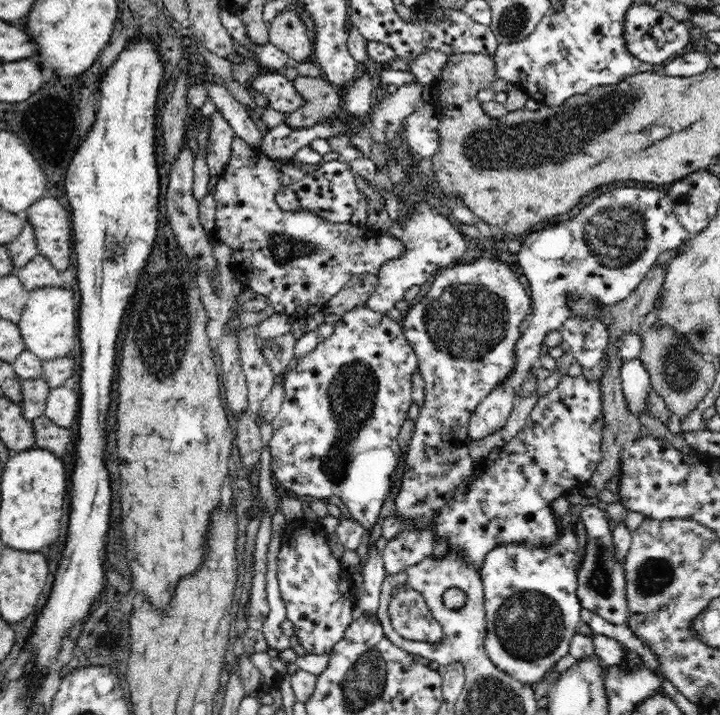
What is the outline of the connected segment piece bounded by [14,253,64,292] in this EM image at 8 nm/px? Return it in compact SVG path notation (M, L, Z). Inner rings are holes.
M40 253L29 263L21 266L14 274L29 292L42 287L62 287L64 285L60 272L54 268L48 258Z

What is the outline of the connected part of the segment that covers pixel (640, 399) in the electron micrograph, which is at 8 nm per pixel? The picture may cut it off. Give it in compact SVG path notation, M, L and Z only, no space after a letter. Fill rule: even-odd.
M638 358L626 360L620 366L620 378L627 407L634 416L646 414L646 402L651 387L650 375L643 362Z

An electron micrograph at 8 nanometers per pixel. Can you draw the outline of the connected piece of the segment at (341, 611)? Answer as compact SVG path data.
M303 527L294 530L288 540L282 542L277 557L277 580L281 598L286 606L287 619L294 625L294 635L308 654L330 653L334 645L344 638L346 629L359 619L352 596L354 590L351 574L342 567L340 560L334 558L328 546L324 536L318 536L313 527Z

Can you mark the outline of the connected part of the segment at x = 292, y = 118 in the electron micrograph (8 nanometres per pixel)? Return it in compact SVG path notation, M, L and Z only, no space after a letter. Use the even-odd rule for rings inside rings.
M299 76L288 85L291 89L298 91L298 94L301 94L300 108L285 115L284 123L289 127L293 129L311 127L313 124L320 123L323 120L340 114L343 98L342 92L328 83L323 76L319 78Z

